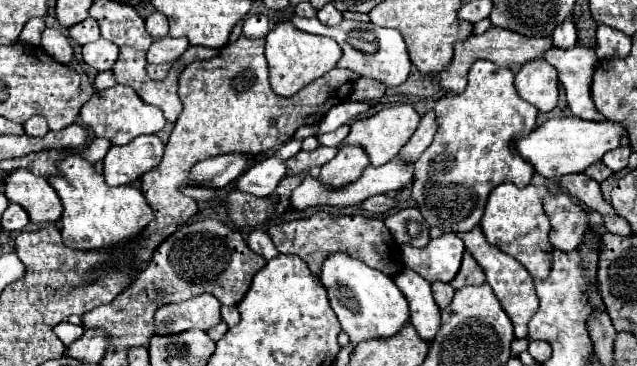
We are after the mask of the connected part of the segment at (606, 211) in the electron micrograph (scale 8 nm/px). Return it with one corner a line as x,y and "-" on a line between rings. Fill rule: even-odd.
576,173
576,175
564,175
558,179
558,187
562,191
566,191
568,195
572,195
574,199
582,201
584,205
588,205
590,209
598,211
600,215
612,215
612,209
610,209
610,203
606,203
602,199
602,193
600,193
600,185
586,177
584,173

